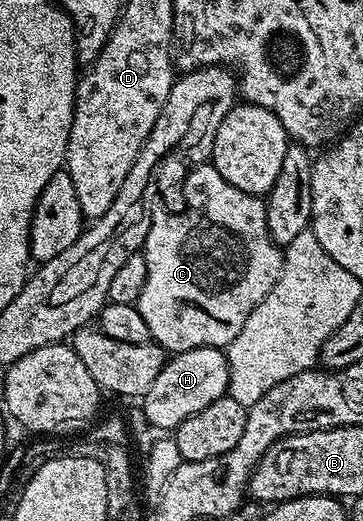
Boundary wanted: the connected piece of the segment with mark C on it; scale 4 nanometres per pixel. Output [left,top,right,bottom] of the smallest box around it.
[136,162,285,354]

